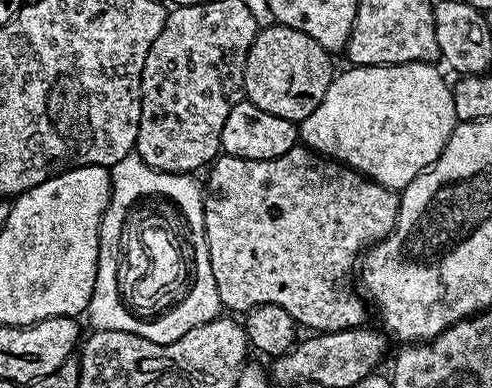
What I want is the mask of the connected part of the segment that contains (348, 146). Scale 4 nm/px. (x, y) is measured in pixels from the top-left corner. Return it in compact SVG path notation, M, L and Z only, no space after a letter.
M386 63L375 67L349 66L348 71L342 72L341 75L339 72L333 78L330 89L326 89L326 97L322 97L322 105L318 105L318 109L314 109L314 113L310 113L310 117L306 117L299 123L299 142L309 151L315 151L318 155L335 159L336 162L344 164L345 167L352 167L367 179L373 179L375 183L381 183L383 187L402 189L410 181L414 181L414 177L418 177L423 171L427 171L434 161L438 161L442 149L446 149L446 141L450 141L452 130L455 129L458 122L454 113L454 97L449 80L444 80L444 75L438 68L439 66L431 63Z

